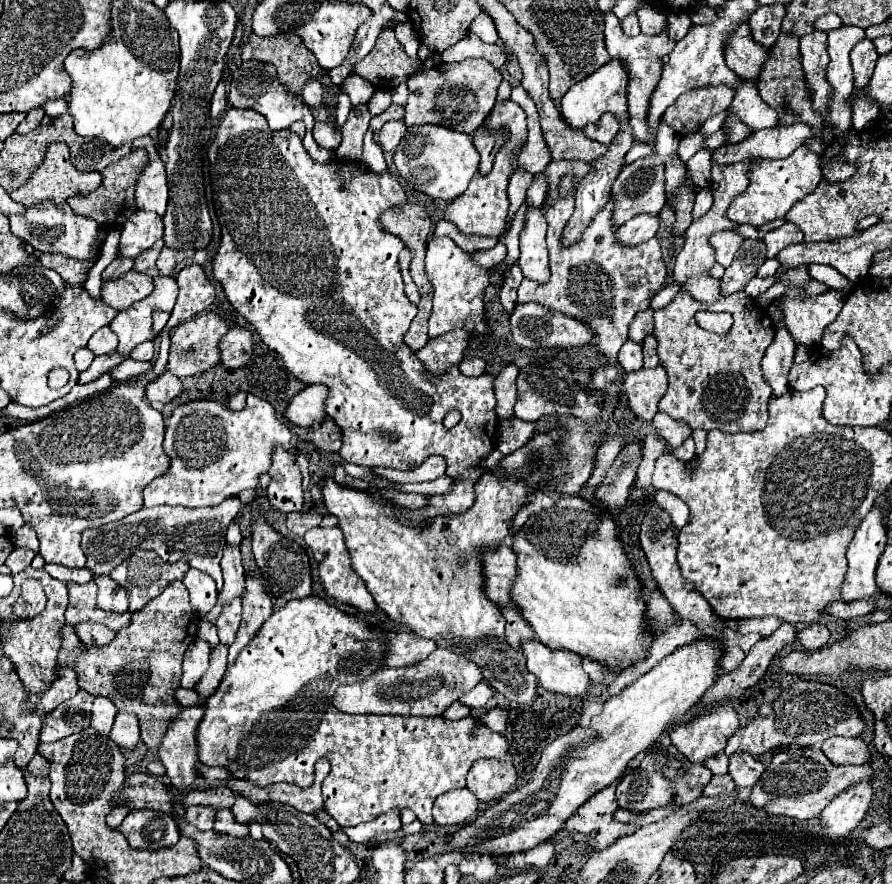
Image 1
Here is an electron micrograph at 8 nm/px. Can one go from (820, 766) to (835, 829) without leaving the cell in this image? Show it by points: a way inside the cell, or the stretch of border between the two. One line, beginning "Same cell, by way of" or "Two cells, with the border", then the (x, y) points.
Two cells, with the border (819, 818), (826, 805), (833, 798), (836, 798), (836, 795), (847, 790), (853, 784), (863, 782), (864, 779), (868, 778), (871, 780)

